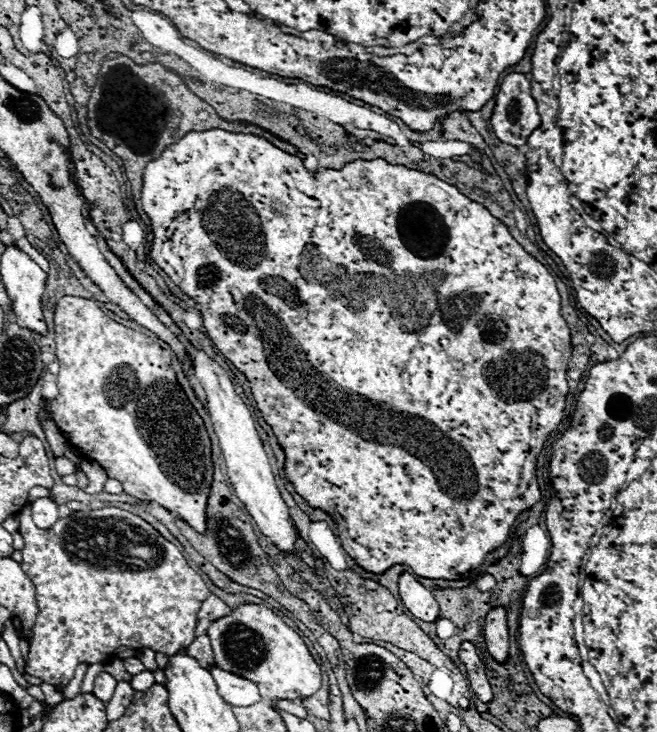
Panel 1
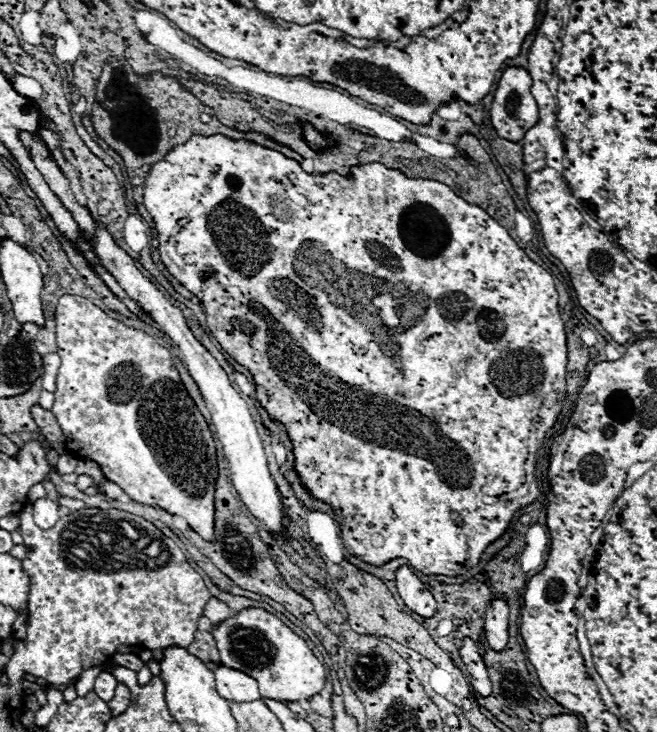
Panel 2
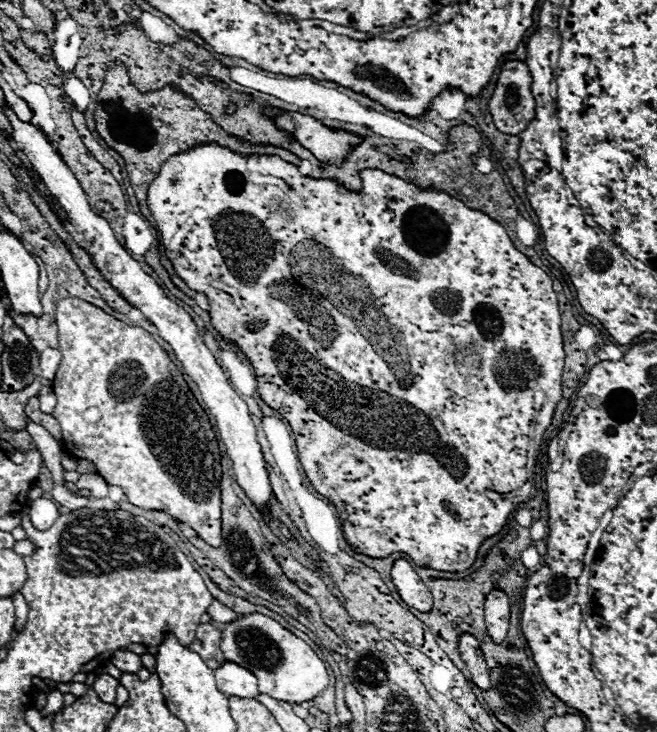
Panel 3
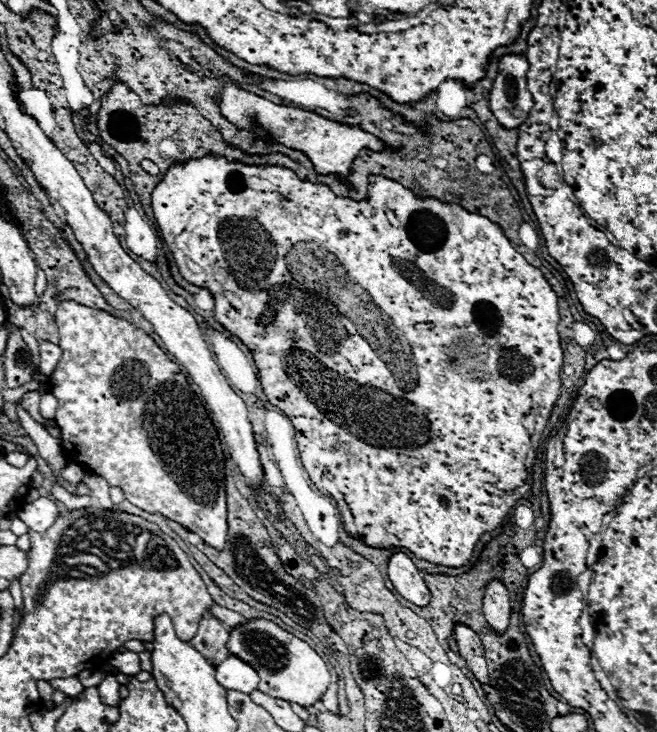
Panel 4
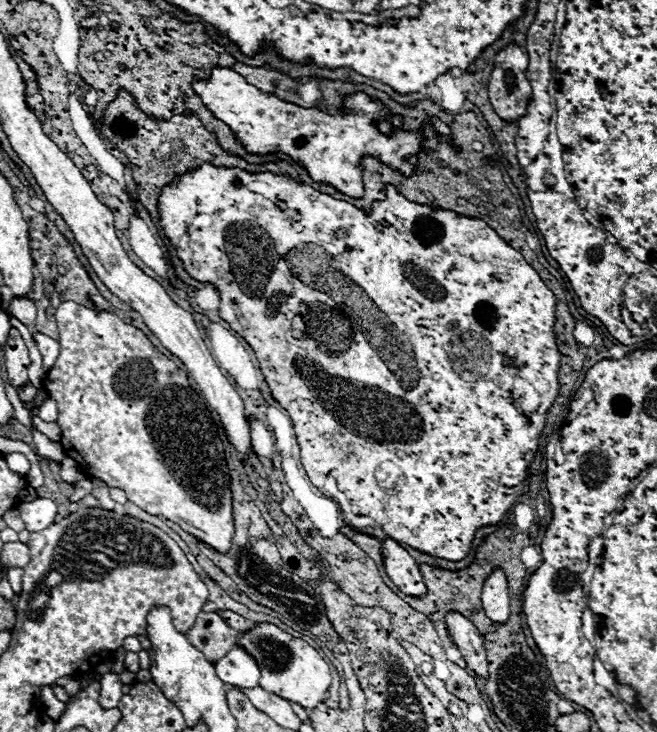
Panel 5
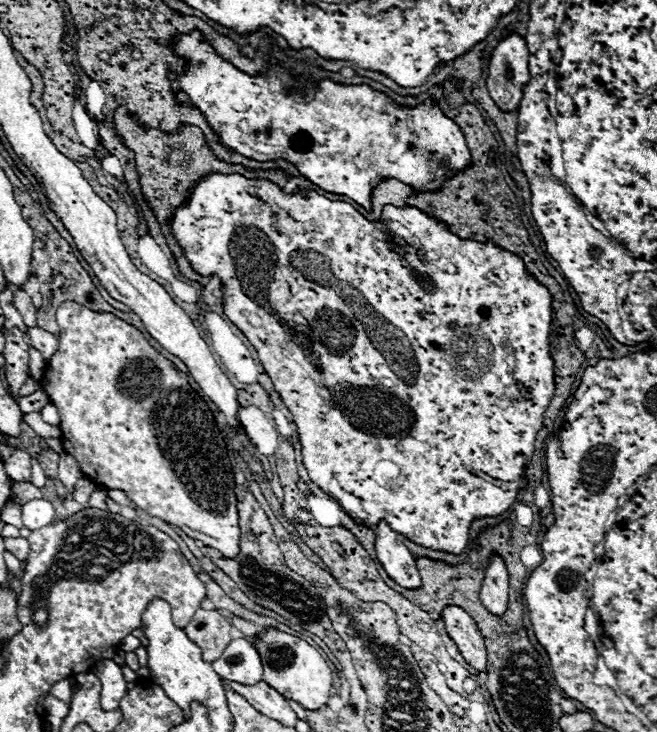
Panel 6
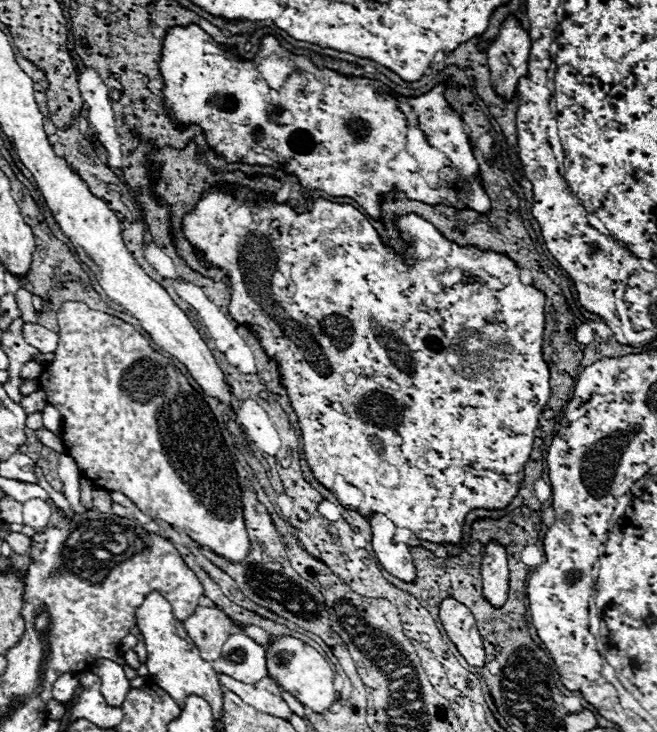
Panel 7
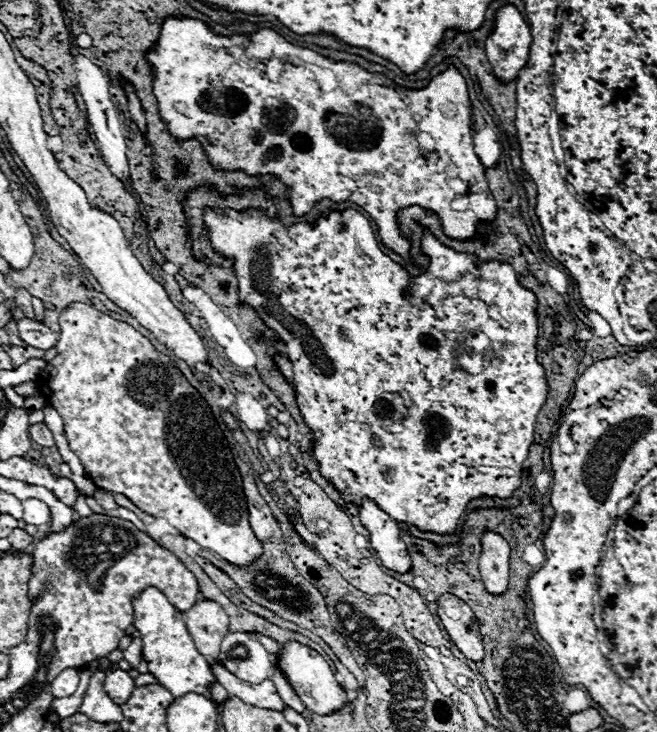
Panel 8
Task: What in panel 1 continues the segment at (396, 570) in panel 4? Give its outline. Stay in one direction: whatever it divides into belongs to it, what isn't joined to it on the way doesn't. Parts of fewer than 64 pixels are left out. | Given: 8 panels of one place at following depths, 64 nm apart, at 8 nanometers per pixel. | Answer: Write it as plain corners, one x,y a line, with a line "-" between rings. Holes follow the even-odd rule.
404,572
398,580
398,592
404,606
420,620
432,622
438,618
438,602
434,600
432,592
426,590
410,572

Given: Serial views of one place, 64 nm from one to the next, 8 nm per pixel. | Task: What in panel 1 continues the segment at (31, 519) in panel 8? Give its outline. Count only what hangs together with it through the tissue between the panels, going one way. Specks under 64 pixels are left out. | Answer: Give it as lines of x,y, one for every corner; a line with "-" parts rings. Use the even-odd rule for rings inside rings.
38,498
32,502
32,518
34,524
42,530
48,530
60,516
58,516
58,504
52,498

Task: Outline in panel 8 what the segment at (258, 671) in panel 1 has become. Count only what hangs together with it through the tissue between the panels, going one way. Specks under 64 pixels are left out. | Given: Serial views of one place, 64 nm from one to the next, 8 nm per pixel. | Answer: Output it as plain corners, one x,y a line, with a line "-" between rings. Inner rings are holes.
288,642
284,644
284,654
280,658
280,668
286,672
290,684
294,686
296,694
300,696
300,700
304,702
304,706
316,714
332,714
336,710
340,710
346,702
348,702
348,694
346,690
334,680
332,668
328,666
328,662
316,654
314,650
298,644
298,642

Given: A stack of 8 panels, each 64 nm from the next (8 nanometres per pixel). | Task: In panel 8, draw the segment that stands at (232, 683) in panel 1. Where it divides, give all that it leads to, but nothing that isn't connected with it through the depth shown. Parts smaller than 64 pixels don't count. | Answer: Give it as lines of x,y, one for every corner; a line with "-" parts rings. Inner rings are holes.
230,632
224,636
218,660
240,680
260,684
272,676
272,660
264,646
250,632
-
236,646
246,648
246,658
236,656
232,650

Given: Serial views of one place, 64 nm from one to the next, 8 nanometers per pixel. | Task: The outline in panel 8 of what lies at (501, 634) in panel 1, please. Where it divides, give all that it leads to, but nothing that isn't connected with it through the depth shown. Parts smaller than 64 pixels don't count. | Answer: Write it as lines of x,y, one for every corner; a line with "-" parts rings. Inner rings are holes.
496,532
482,534
480,574
492,594
502,594
508,588
510,572
510,544

